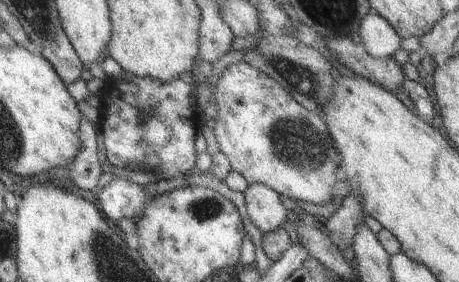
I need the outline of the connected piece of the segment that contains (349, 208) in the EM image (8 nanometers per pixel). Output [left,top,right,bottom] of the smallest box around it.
[322,193,367,252]

